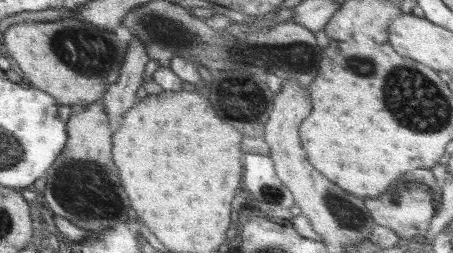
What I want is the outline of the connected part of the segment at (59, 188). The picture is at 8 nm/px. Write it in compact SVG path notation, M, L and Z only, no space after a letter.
M93 103L85 106L80 113L72 113L68 120L69 142L65 145L65 150L59 154L56 161L49 168L46 176L46 186L41 196L41 202L47 202L51 212L55 215L66 218L71 224L83 228L87 231L103 231L115 224L127 222L127 214L129 214L129 200L125 196L125 192L121 190L119 184L119 170L113 164L111 158L112 137L114 129L111 122L105 114L105 110L99 104Z

